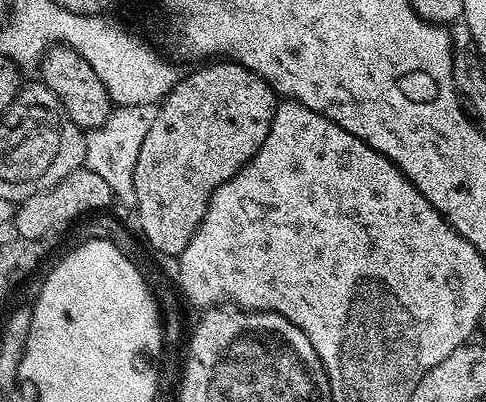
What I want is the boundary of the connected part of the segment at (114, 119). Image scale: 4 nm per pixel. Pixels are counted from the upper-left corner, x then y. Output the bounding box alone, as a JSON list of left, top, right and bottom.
[86,105,156,208]

